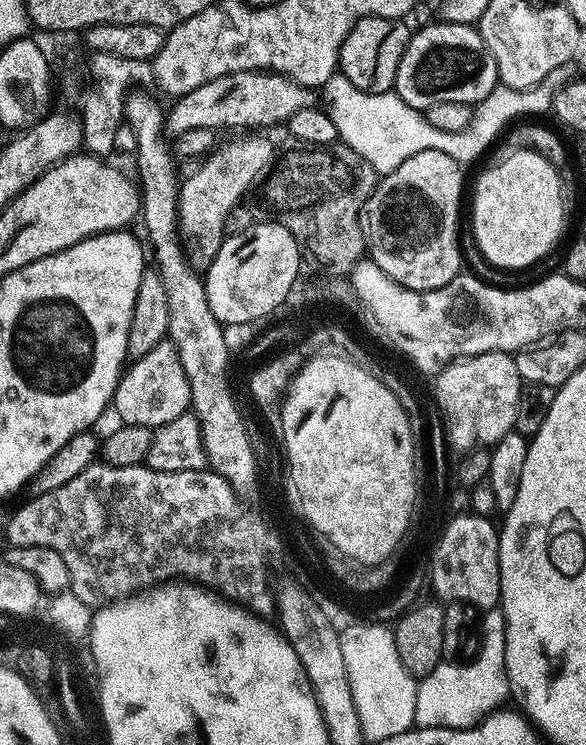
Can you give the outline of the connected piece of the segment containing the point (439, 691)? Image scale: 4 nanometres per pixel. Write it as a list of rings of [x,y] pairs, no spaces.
[[[442,662],[429,674],[423,677],[416,686],[416,722],[418,728],[473,728],[489,712],[493,711],[503,700],[509,699],[510,692],[504,689],[504,681],[496,672],[484,676],[484,672],[448,672],[448,662]]]

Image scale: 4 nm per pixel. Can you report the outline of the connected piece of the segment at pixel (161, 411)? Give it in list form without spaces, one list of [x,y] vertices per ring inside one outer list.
[[[171,342],[154,346],[150,354],[131,361],[116,384],[114,409],[124,424],[155,430],[166,422],[174,422],[174,418],[189,411],[191,403],[190,382],[186,378],[186,370],[182,370],[180,355]]]

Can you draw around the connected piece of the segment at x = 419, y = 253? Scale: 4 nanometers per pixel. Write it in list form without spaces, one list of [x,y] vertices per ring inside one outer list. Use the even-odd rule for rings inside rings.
[[[422,150],[406,158],[390,173],[379,177],[376,188],[368,196],[362,209],[364,236],[372,236],[376,244],[376,265],[383,275],[397,280],[402,286],[412,284],[410,290],[429,292],[448,284],[462,272],[460,267],[460,240],[456,237],[456,223],[460,220],[460,195],[464,192],[462,165],[442,150]]]

